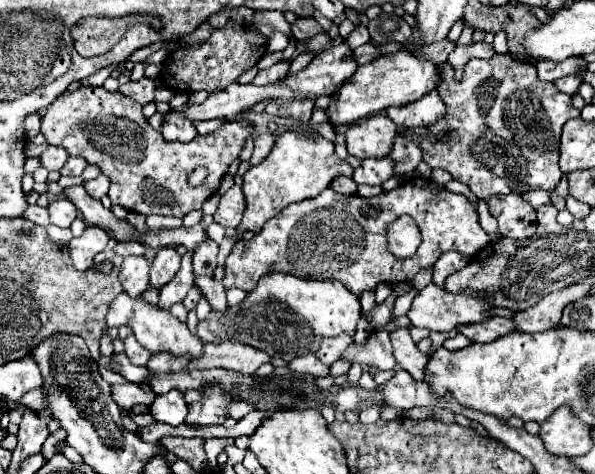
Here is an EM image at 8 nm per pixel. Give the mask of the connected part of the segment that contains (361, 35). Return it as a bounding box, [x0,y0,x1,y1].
[347,25,369,49]

